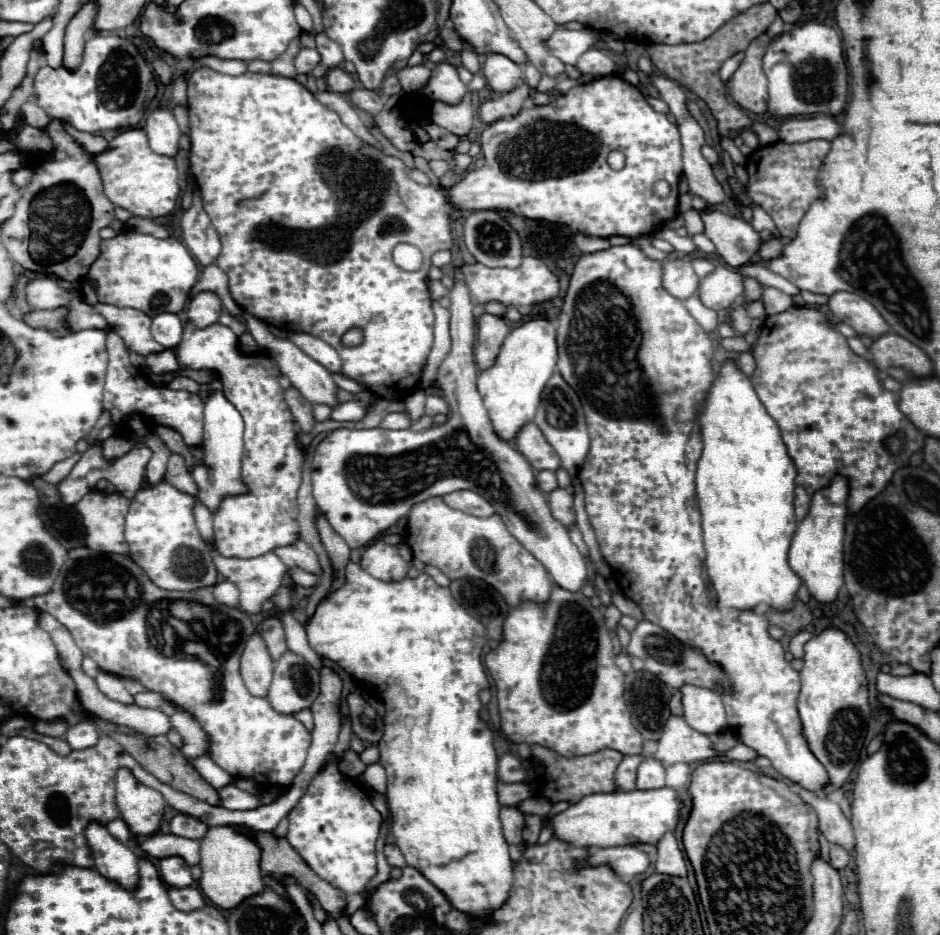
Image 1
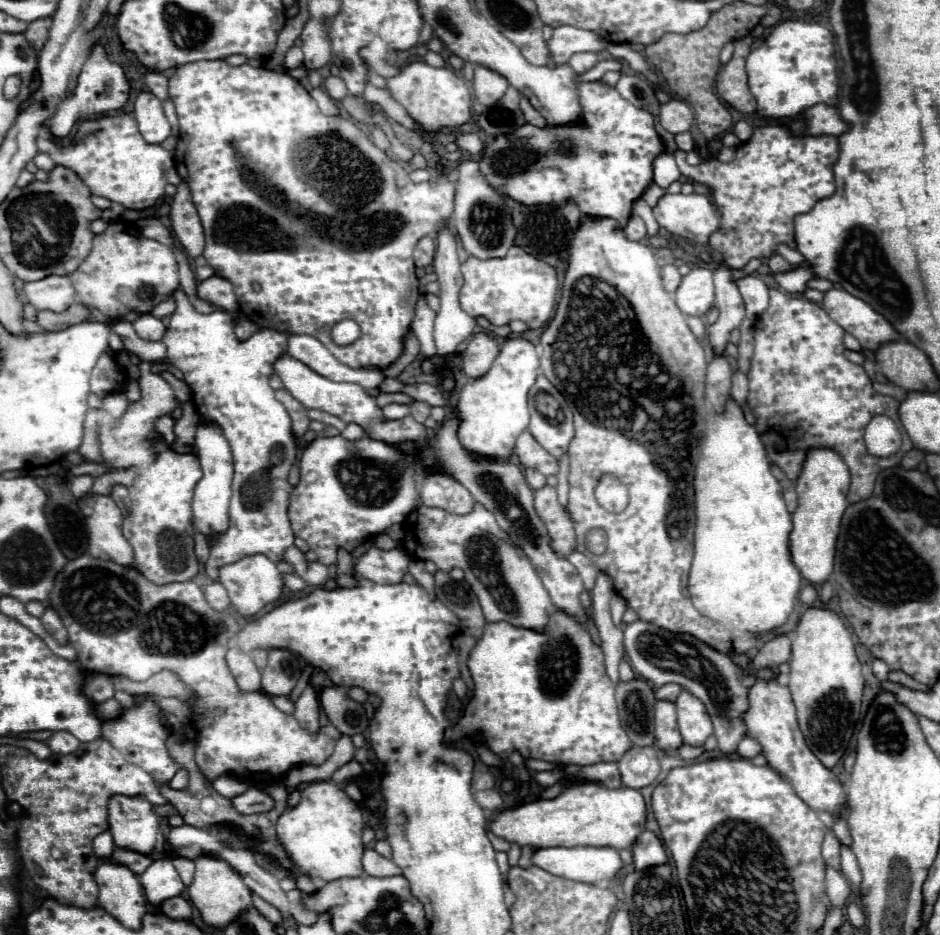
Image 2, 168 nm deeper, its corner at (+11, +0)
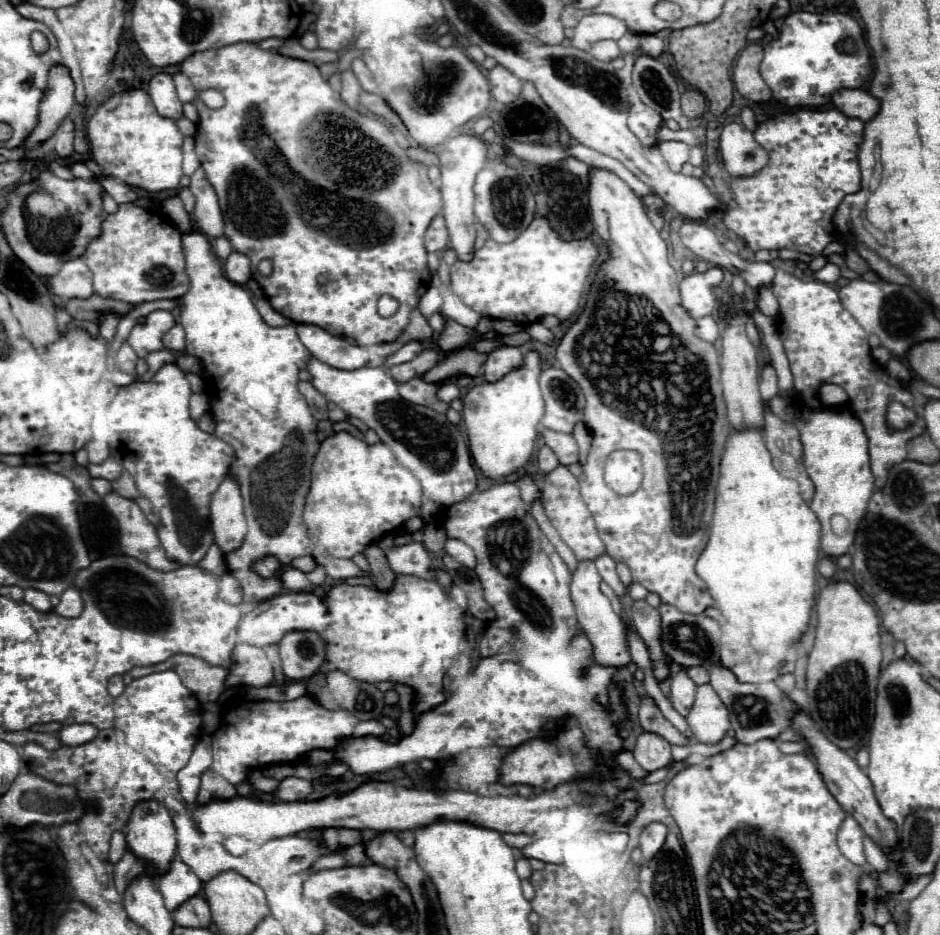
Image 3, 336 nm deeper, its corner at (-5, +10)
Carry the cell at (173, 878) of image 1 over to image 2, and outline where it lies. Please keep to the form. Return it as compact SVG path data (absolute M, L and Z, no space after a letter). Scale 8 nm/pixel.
M156 858L140 876L140 882L148 904L154 908L158 908L164 900L184 892L184 884L168 858Z

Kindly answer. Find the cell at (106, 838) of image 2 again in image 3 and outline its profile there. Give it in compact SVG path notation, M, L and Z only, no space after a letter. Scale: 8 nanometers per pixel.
M114 832L112 840L110 840L110 856L108 856L110 862L116 864L124 852L126 852L126 838L122 832Z

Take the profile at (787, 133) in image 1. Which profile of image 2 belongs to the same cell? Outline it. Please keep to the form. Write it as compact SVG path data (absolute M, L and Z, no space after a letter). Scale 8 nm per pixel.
M814 104L806 110L806 128L808 134L832 134L840 136L850 130L850 124L844 122L834 106Z

